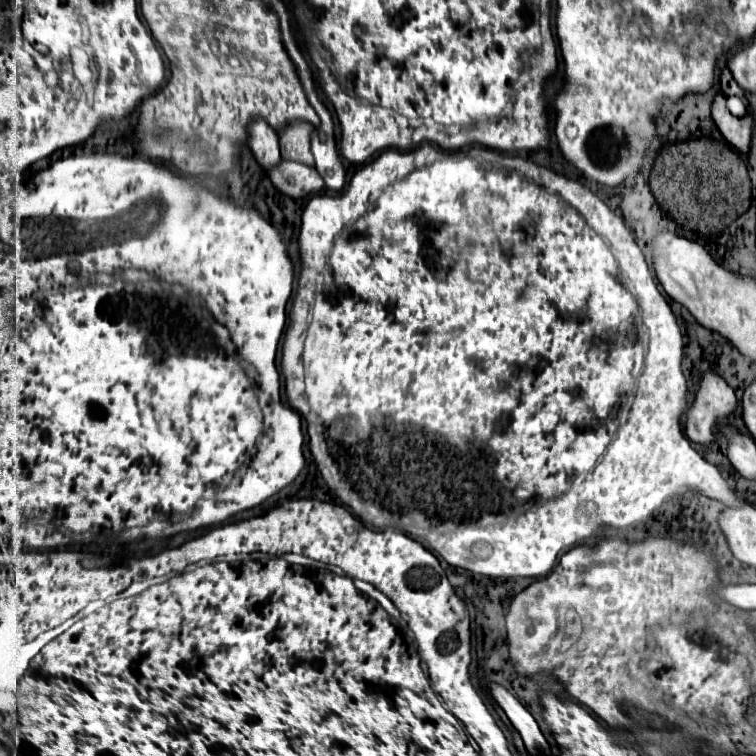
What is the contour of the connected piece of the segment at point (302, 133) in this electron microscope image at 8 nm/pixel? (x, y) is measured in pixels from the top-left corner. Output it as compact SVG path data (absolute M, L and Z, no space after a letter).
M295 120L289 126L285 126L279 132L281 142L281 156L283 160L295 160L307 166L313 166L313 154L311 154L311 132L315 130L313 124Z

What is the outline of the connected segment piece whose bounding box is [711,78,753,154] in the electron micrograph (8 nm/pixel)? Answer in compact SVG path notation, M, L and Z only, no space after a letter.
M723 78L721 82L721 90L713 100L713 120L717 124L717 128L721 130L721 134L725 136L725 140L737 148L741 154L747 154L751 148L751 134L753 134L753 116L745 116L745 118L737 118L727 110L727 98L731 94L737 94L737 90L741 92L741 88L737 86L737 82L733 78Z

